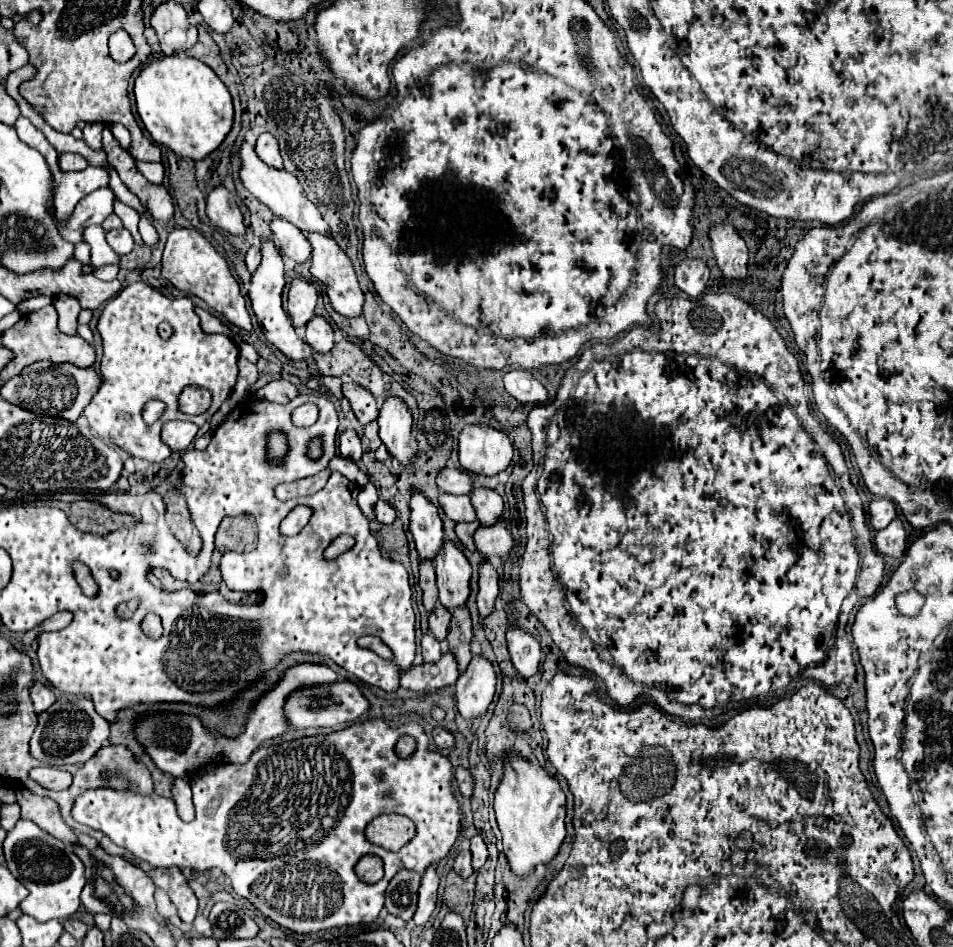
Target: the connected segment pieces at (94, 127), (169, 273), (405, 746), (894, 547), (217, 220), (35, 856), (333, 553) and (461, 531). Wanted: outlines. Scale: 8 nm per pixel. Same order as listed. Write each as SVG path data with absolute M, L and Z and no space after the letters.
M85 124L83 142L93 150L103 150L103 146L101 146L101 130L103 130L103 124Z
M177 228L169 234L163 250L163 278L167 278L177 290L201 298L211 310L223 314L231 324L251 332L251 316L247 312L247 302L241 296L237 280L231 276L231 270L225 258L213 248L213 244L197 230Z
M401 736L399 742L397 742L397 746L395 746L397 756L403 756L403 758L413 756L415 750L417 750L417 742L415 742L411 736Z
M895 518L887 528L875 534L875 548L885 556L903 558L907 546L905 546L905 530L899 518Z
M215 186L209 196L207 196L207 216L209 220L231 232L231 234L243 234L245 232L245 226L243 226L243 216L241 216L241 210L235 202L235 196L223 186Z
M19 820L13 830L7 832L3 842L5 864L9 872L29 890L29 896L19 904L23 914L33 916L39 922L71 918L81 906L81 890L87 882L83 862L71 852L71 846L49 836L37 824Z
M341 534L341 536L337 536L337 538L329 544L329 548L325 550L325 556L327 556L327 558L337 558L337 556L343 554L345 550L349 550L353 544L355 544L355 540L353 540L351 536Z
M471 522L471 524L457 524L457 526L455 526L455 532L457 532L461 544L463 544L467 550L475 550L473 532L475 532L477 524L479 524L479 522Z

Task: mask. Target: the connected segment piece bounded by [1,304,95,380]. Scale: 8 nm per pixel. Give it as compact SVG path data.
M49 304L37 312L23 314L23 318L15 326L11 326L7 332L3 332L3 344L7 344L7 348L11 348L15 352L15 360L3 368L1 380L9 380L9 378L17 376L25 366L33 364L37 360L51 360L53 364L71 362L79 368L89 368L95 362L93 346L89 342L85 342L81 336L63 334L57 328L57 318L59 318L59 314L55 312L55 306Z

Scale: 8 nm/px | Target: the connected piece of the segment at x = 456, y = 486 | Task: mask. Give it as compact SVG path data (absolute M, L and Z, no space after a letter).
M445 466L437 474L437 484L441 490L445 490L449 494L469 494L473 488L469 474L463 470L457 470L453 466Z

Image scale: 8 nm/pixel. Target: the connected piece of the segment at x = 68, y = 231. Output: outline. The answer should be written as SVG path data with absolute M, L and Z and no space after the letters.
M99 188L87 194L73 210L65 224L59 224L57 230L67 242L79 242L81 232L91 224L101 224L109 214L113 214L113 192Z

